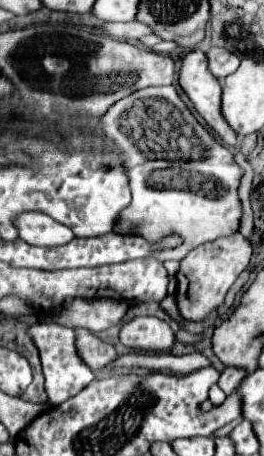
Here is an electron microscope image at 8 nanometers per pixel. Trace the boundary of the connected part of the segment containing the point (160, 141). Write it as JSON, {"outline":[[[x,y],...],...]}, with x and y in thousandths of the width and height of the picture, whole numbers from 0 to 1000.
{"outline":[[[659,186],[530,195],[417,235],[386,265],[402,300],[439,314],[439,327],[477,349],[500,414],[500,445],[455,471],[455,511],[492,511],[492,502],[508,498],[515,511],[545,524],[568,524],[568,533],[598,533],[598,524],[629,524],[629,515],[689,515],[689,537],[659,542],[659,550],[636,550],[636,568],[682,572],[712,550],[727,550],[758,533],[811,529],[841,515],[902,507],[917,458],[894,419],[917,388],[917,371],[886,357],[879,336],[841,322],[705,239]]]}

